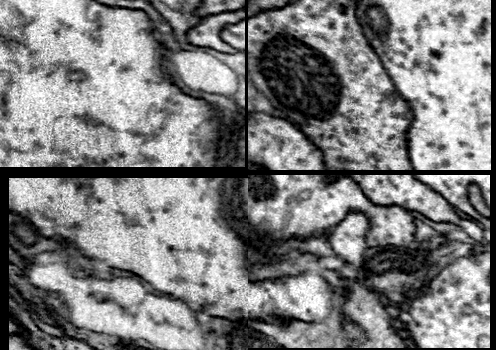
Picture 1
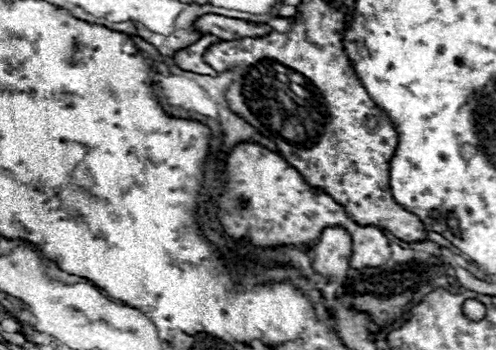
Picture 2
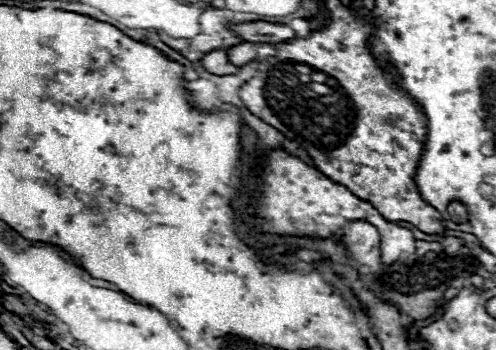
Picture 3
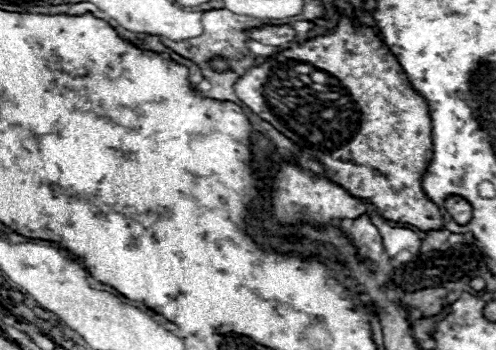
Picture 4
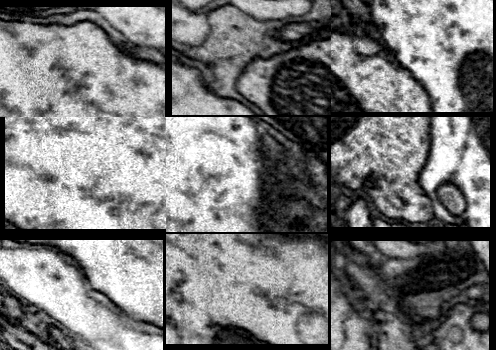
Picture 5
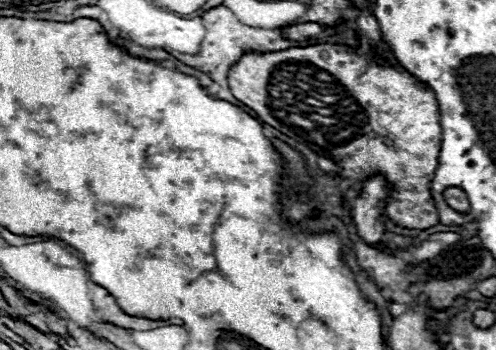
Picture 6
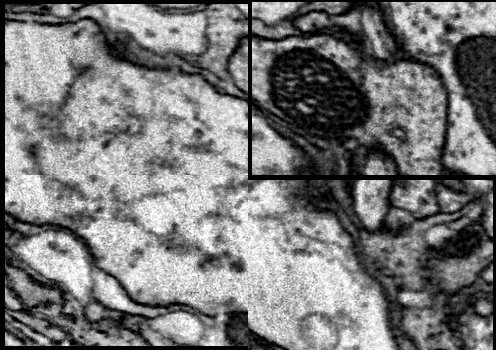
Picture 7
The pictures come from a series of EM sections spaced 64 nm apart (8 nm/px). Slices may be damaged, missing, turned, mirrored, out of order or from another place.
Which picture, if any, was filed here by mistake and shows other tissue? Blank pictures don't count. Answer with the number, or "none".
none

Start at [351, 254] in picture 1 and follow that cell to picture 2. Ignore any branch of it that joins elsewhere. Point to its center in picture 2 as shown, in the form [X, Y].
[332, 256]

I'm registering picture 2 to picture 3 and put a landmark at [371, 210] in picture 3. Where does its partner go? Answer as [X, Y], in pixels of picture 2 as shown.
[347, 212]

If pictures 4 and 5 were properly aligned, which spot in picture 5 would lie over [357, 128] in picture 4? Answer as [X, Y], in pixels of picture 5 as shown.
[350, 121]

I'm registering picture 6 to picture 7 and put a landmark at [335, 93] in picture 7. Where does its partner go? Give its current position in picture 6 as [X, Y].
[332, 105]

